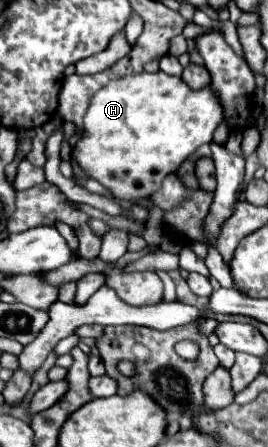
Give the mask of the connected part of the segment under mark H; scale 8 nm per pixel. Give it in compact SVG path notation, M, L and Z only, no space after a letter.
M140 72L108 82L90 98L88 112L84 116L72 160L90 178L98 180L114 198L130 202L148 202L148 198L162 186L162 180L176 172L178 166L202 144L212 142L212 134L224 118L222 104L214 96L212 88L192 92L182 78L168 76L164 72Z

